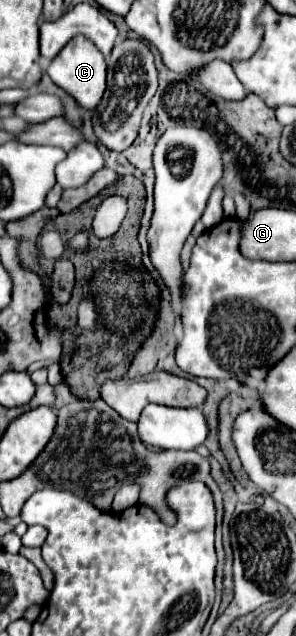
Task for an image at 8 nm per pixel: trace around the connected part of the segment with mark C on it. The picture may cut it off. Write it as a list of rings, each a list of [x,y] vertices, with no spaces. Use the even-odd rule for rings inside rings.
[[[84,37],[72,39],[66,45],[66,49],[62,49],[52,59],[46,73],[50,75],[50,79],[60,89],[68,91],[68,95],[72,95],[80,107],[86,107],[86,111],[94,111],[96,103],[100,103],[100,99],[102,99],[104,91],[106,91],[106,61],[104,61],[102,53],[94,47],[94,43],[90,43]]]

